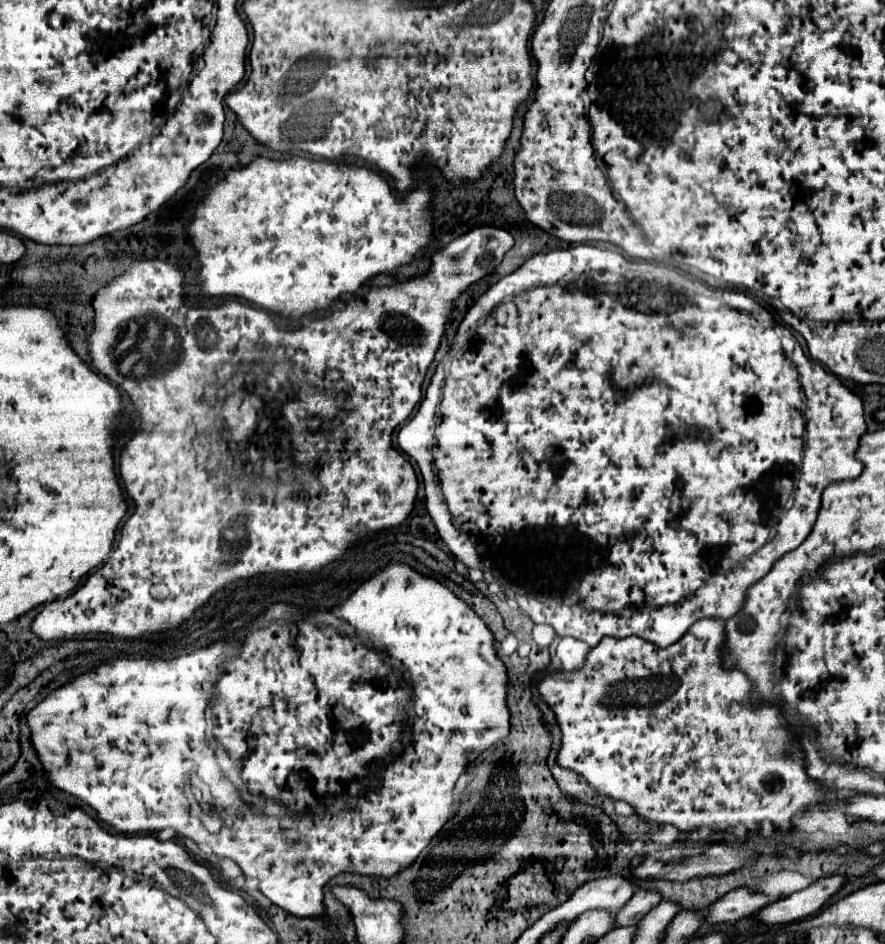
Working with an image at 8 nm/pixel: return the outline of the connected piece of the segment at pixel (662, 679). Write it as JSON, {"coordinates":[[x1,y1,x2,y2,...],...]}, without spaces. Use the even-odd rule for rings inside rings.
{"coordinates":[[697,621,695,625,691,625,691,629,671,647,657,647,645,639,639,637,625,637,625,639,613,639,613,637,605,637,597,647,593,647,587,655,587,661,583,665,581,671,573,671,573,673,553,673,547,675,543,681,537,683,541,697,549,703,549,707,555,711,557,715,557,723,563,731,563,743,557,755,557,763,565,769,571,769,575,773,579,773,581,777,587,779,589,785,601,789,607,797,613,799,623,799,627,803,631,803,639,817,649,821,649,823,671,823,681,831,693,831,697,827,711,827,713,831,726,831,739,823,747,825,747,831,755,834,760,831,761,819,771,819,773,825,777,829,781,829,783,833,793,829,791,825,791,817,799,811,807,811,811,803,821,803,823,801,823,791,821,787,811,781,805,773,803,767,804,751,797,745,793,739,791,732,787,729,787,722,777,706,761,705,758,708,753,707,749,697,749,687,751,681,741,673,741,671,727,671,721,667,721,643,725,639,725,629,723,629,723,621],[731,701,739,701,743,703,743,711,737,717,729,717,729,703]]}

